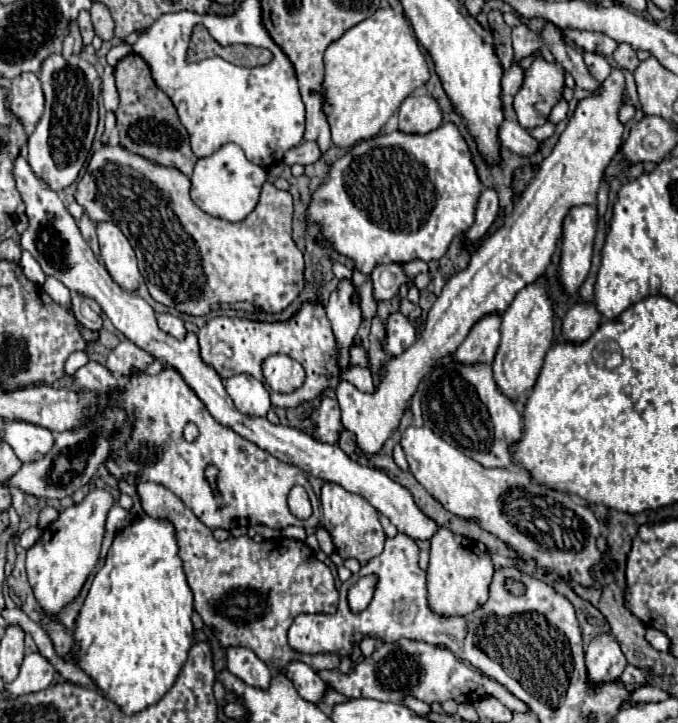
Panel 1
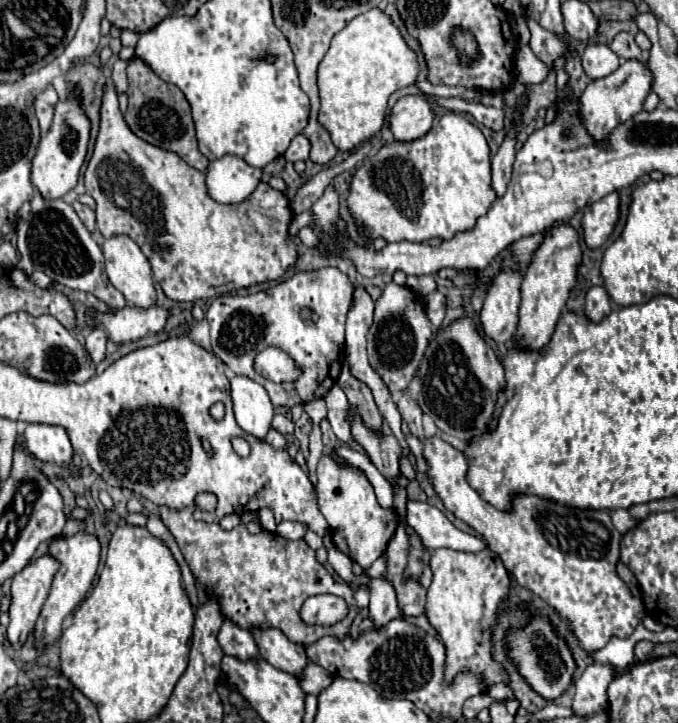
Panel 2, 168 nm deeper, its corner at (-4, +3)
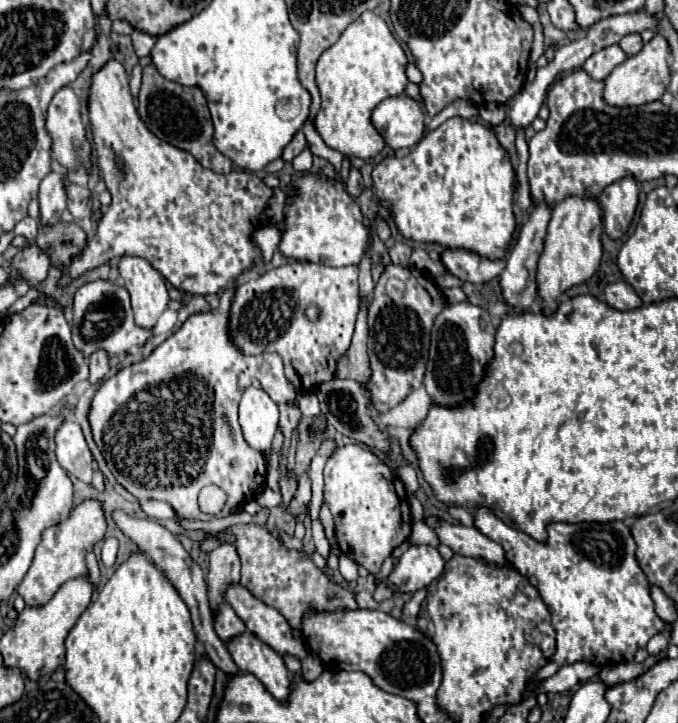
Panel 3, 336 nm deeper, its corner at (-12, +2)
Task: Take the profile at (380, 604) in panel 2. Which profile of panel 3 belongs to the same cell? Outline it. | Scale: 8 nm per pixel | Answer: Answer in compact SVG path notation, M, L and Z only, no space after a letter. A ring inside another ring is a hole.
M422 544L422 546L410 546L410 548L400 556L398 564L394 566L392 574L388 576L388 582L394 584L394 590L396 590L396 592L416 592L416 590L428 586L430 582L434 582L434 580L442 574L444 564L446 564L446 562L444 562L444 558L440 556L440 552L438 552L436 548L424 546L424 544Z

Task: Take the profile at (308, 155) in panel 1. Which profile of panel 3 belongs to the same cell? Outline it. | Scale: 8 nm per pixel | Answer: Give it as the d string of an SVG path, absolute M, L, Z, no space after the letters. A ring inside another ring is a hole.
M298 130L298 132L294 134L292 142L284 148L284 152L282 152L282 160L292 162L292 158L294 158L294 156L298 156L304 148L306 148L306 138L304 138L304 134Z

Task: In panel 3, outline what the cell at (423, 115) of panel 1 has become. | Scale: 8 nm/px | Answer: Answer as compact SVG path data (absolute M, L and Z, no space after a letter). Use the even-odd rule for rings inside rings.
M406 94L382 100L372 112L372 124L392 148L412 148L424 136L424 110Z

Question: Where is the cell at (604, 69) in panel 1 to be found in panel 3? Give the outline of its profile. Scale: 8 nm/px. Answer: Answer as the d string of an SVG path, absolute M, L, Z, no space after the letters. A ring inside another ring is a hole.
M608 46L596 54L592 54L584 64L582 68L596 80L604 80L618 64L622 64L628 56L624 54L624 50L620 46Z

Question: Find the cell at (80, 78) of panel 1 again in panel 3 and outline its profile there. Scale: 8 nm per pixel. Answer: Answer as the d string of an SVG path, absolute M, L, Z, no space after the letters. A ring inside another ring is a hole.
M50 172L40 184L38 202L40 202L42 224L56 224L62 212L66 210L66 190L62 180L64 180L62 174Z

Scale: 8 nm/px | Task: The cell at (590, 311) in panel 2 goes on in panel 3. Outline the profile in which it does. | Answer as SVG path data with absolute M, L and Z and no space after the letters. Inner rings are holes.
M620 280L620 282L614 282L610 286L606 286L604 290L604 296L606 296L606 302L618 310L634 310L642 304L642 298L636 294L636 290Z

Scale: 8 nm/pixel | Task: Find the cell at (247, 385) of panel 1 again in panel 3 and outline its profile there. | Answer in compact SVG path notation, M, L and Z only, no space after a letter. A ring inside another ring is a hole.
M256 386L246 388L238 408L238 420L244 440L250 448L264 452L270 448L278 428L278 406L270 396Z

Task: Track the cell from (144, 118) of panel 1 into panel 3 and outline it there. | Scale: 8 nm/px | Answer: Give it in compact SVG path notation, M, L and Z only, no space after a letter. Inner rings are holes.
M152 64L144 68L142 88L138 94L138 114L144 124L154 132L160 140L190 152L204 168L210 168L218 174L228 174L232 170L232 162L220 154L212 142L214 126L210 118L210 110L206 98L200 88L184 88L172 80L166 80Z

